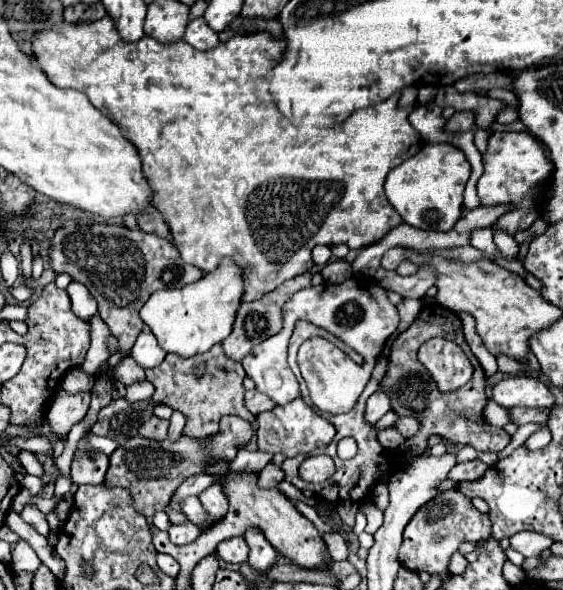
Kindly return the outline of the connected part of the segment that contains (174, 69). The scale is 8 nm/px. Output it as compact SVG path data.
M103 16L97 22L79 22L79 24L63 22L53 30L41 30L41 32L35 34L33 50L35 50L35 56L37 56L37 64L41 66L41 70L49 76L49 80L57 88L73 88L73 90L85 92L89 96L91 104L97 110L105 112L105 116L109 120L113 120L117 126L121 126L121 134L137 148L139 158L141 158L141 170L145 172L145 180L149 182L149 186L155 194L153 206L161 212L165 224L169 226L171 240L173 240L175 248L179 250L183 262L197 266L203 272L209 272L209 270L215 270L215 266L219 264L221 258L229 256L243 268L243 278L245 278L243 302L253 302L253 300L261 298L263 294L281 286L285 280L289 280L297 274L309 272L311 250L317 244L325 244L325 246L347 244L351 250L361 250L369 244L379 242L389 230L403 224L401 216L393 210L393 206L385 198L383 184L385 184L385 178L391 172L391 168L409 160L423 146L421 134L409 122L409 114L415 110L415 106L401 108L399 106L401 94L397 92L397 94L391 94L389 100L381 102L381 106L369 106L369 110L357 110L357 114L351 114L345 122L332 126L333 128L299 128L293 126L277 110L273 98L269 98L269 92L265 88L265 80L269 78L269 70L273 70L273 66L277 66L277 62L281 62L285 50L287 50L285 38L271 38L267 32L247 34L247 36L237 34L229 42L221 42L217 46L217 50L213 48L209 52L195 50L193 46L189 46L183 40L175 42L173 46L161 46L159 42L153 42L153 38L149 38L149 36L143 36L139 42L125 44L119 38L117 28L113 26L111 18Z

